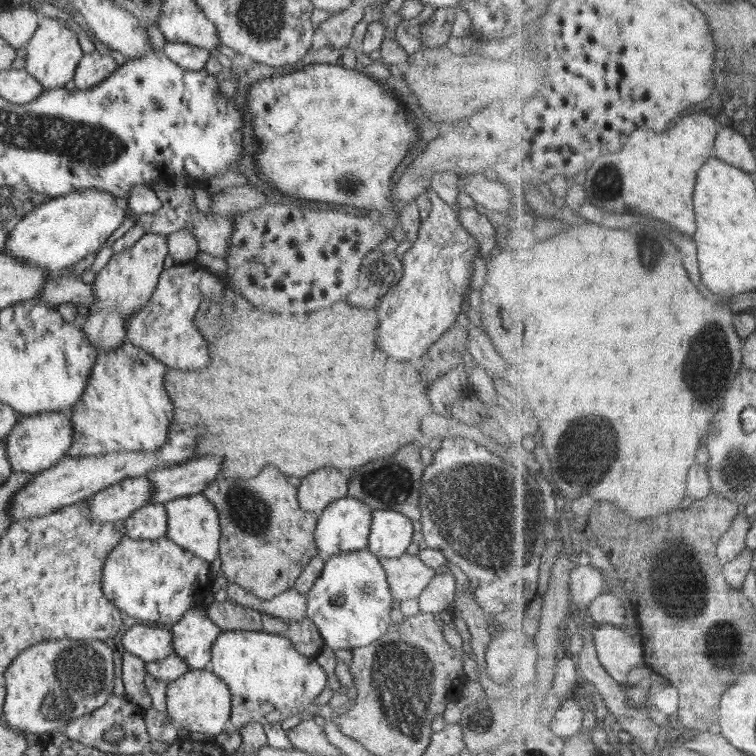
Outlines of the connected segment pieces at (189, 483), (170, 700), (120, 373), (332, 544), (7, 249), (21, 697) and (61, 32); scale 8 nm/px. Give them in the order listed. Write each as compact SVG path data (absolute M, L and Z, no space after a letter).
M202 456L175 466L156 467L148 472L145 478L153 485L149 504L164 504L176 498L203 493L206 485L218 479L222 458Z
M209 667L190 669L172 683L167 683L166 710L178 729L184 728L190 732L202 732L216 737L229 728L231 692L225 682Z
M124 342L116 350L99 353L92 367L92 373L88 377L86 389L80 400L69 409L74 439L72 439L67 455L83 457L116 452L156 452L160 450L160 446L167 440L168 430L174 419L172 400L170 400L168 390L164 388L164 375L168 373L168 369L170 367L166 364L130 342Z
M345 497L332 502L319 516L315 529L315 544L327 556L367 549L371 530L372 510L363 501Z
M74 190L52 197L38 208L23 214L8 233L1 254L24 260L30 266L58 273L97 252L125 219L125 211L116 203L116 196L104 190Z
M58 639L50 642L40 642L36 646L30 646L28 650L24 649L11 661L5 672L5 701L2 716L2 721L5 724L21 733L30 732L46 740L53 730L63 730L70 721L83 717L104 705L108 697L113 694L114 662L112 656L114 647L109 641L100 639L98 641L88 640L86 646L80 644L78 650L86 648L86 652L88 652L88 686L80 686L78 690L74 688L74 692L58 692L60 688L58 688L58 678L56 678L56 670L54 670L54 660L58 658L58 652L64 652L68 648L70 648L70 640Z
M44 16L40 17L38 24L36 33L23 49L26 59L25 70L44 86L44 91L64 87L74 78L76 68L84 56L78 35L61 19Z

